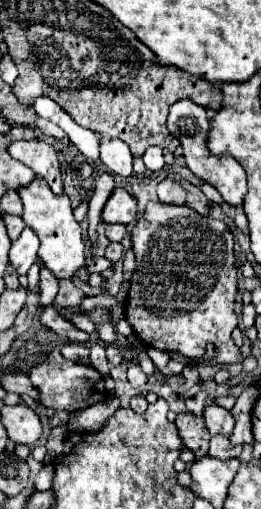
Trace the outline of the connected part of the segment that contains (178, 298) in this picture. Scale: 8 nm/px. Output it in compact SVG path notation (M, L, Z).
M149 202L143 216L131 232L131 248L135 252L135 270L131 276L131 288L125 304L125 320L137 334L137 338L151 348L163 352L179 352L191 360L205 354L205 346L215 346L215 356L207 360L213 366L229 366L241 362L241 352L231 340L233 328L239 324L235 314L235 294L237 294L237 268L233 256L233 234L223 222L223 234L205 230L205 220L201 220L191 208Z

